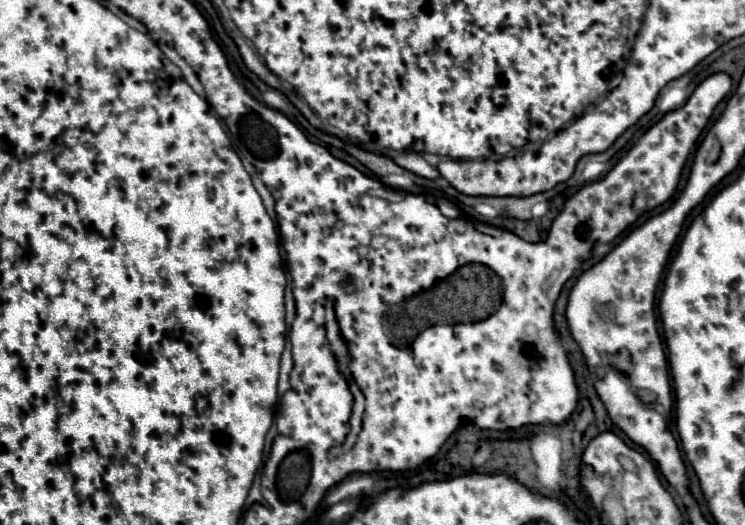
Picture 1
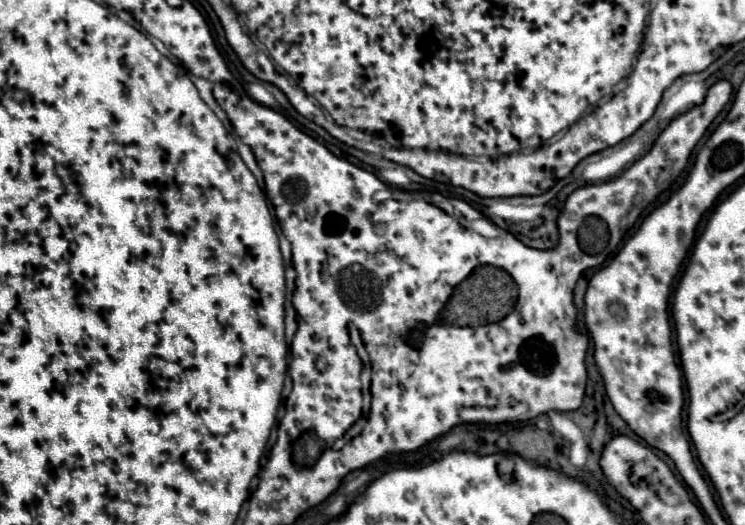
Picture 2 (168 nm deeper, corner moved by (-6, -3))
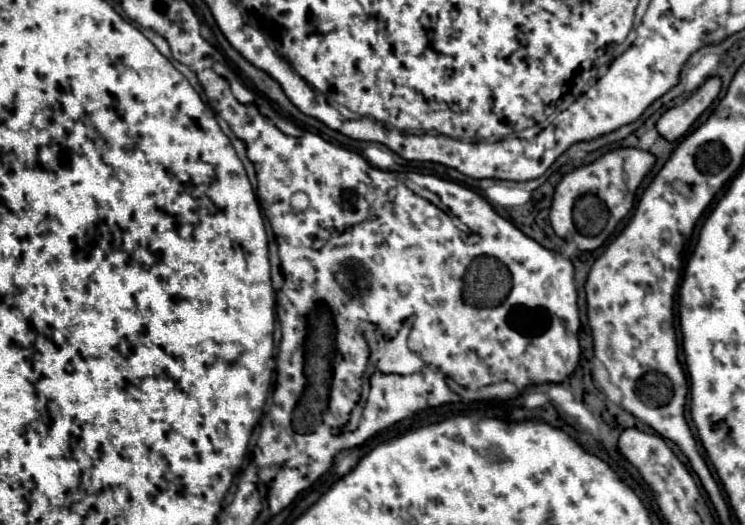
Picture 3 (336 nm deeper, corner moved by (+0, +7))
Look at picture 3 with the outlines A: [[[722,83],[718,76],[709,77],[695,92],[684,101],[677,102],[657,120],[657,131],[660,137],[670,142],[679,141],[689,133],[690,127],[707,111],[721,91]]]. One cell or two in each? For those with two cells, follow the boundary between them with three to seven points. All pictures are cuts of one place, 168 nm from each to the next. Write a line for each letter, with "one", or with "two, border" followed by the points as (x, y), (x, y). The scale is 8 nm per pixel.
A: one

